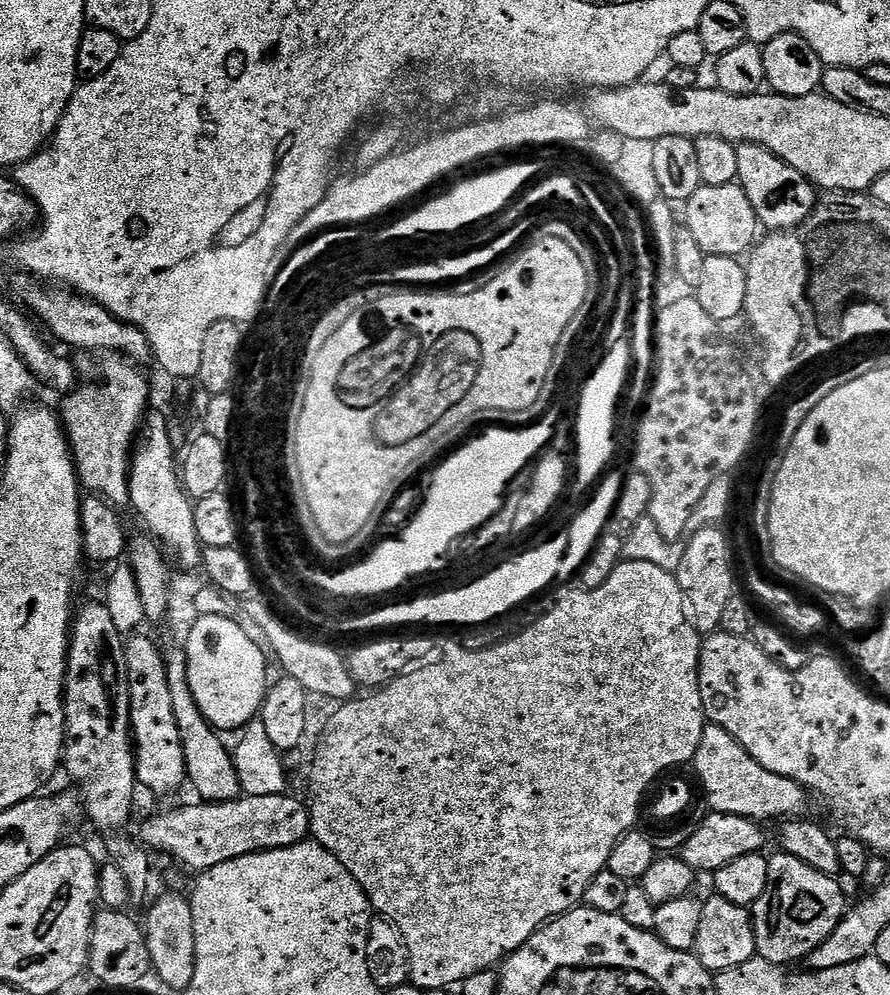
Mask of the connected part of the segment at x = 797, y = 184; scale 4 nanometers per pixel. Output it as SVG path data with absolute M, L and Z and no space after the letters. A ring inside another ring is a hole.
M738 144L738 174L740 188L750 198L750 206L754 206L754 214L761 225L768 230L796 228L812 217L812 211L818 203L818 189L807 176L794 166L782 162L782 158L766 150L761 144Z

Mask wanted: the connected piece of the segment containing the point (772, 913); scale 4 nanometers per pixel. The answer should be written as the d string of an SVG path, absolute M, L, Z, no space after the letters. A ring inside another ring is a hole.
M788 852L768 856L768 888L754 906L756 951L771 964L792 966L795 960L807 961L808 955L838 926L844 917L846 903L840 880L822 874Z

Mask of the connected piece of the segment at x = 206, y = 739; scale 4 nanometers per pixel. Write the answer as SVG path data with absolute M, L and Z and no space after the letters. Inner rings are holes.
M183 647L167 649L164 652L166 670L170 678L170 698L174 702L174 718L178 718L178 734L182 734L184 757L188 767L187 779L196 787L201 801L219 802L235 800L241 795L238 782L238 770L232 761L233 753L224 745L225 737L198 710L198 702L194 702L194 694L188 681L188 659ZM224 739L224 740L223 740Z

